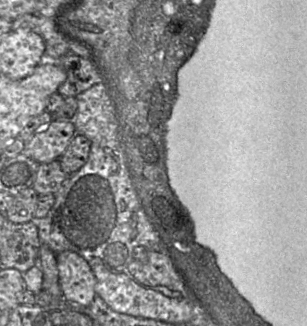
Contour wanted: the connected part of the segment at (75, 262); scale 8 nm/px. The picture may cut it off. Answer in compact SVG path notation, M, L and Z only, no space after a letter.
M73 251L56 254L63 299L71 306L87 309L97 295L96 278L90 265Z

